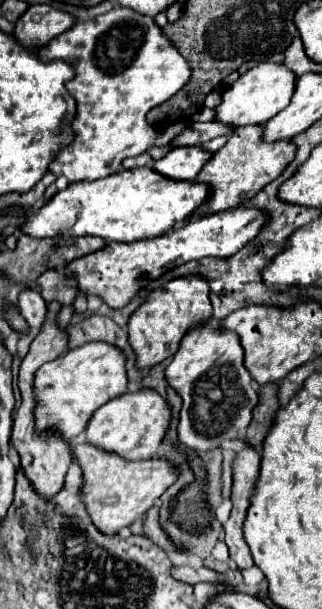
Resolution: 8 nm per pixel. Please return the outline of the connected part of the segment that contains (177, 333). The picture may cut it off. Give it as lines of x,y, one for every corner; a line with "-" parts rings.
179,277
165,285
165,289
157,289
145,297
139,309
129,319
129,345
135,351
135,365
141,371
151,369
167,359
171,359
179,341
193,327
203,325
211,317
211,301
209,301
209,283
203,277

